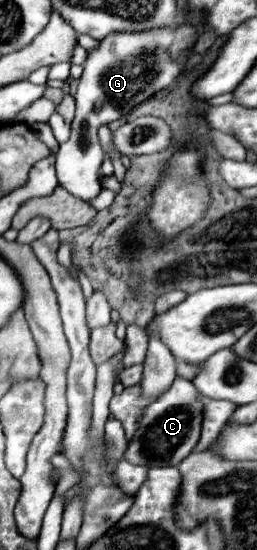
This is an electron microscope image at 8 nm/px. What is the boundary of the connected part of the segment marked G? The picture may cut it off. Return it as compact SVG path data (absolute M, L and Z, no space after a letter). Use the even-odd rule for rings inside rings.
M187 25L177 31L155 29L153 33L115 33L101 41L95 51L89 51L83 65L85 71L75 93L77 109L71 121L71 135L57 151L57 179L61 187L85 203L99 195L99 167L105 155L99 147L97 129L125 117L135 105L149 99L157 91L171 87L181 75L181 67L175 63L175 57L193 47L195 37L197 33L193 33L193 27Z

